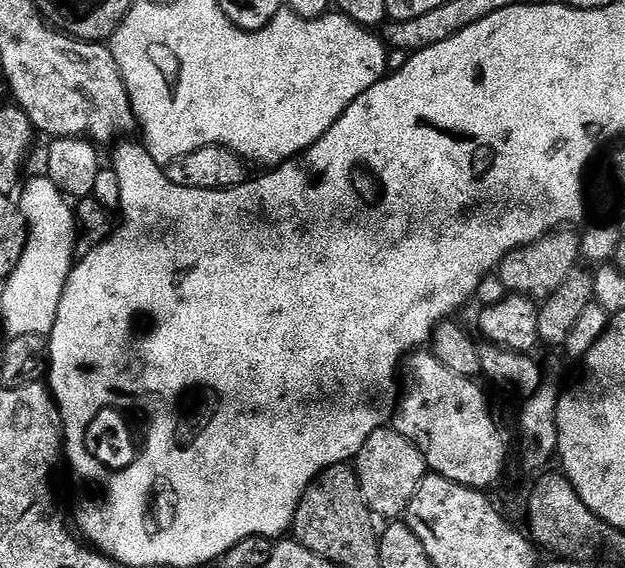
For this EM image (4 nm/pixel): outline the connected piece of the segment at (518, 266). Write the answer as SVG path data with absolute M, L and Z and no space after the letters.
M560 229L506 255L497 268L497 276L499 275L499 283L504 287L504 292L545 301L557 293L557 288L577 270L580 259L580 236L576 233L574 235L571 229Z

